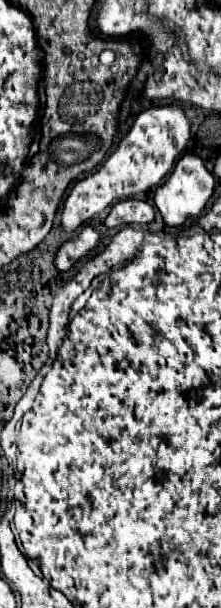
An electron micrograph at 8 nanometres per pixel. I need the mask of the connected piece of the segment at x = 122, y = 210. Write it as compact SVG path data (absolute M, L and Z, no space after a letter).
M125 199L111 209L111 213L105 219L105 225L109 229L119 225L147 225L153 221L153 217L155 217L155 211L149 203L137 201L137 199Z

